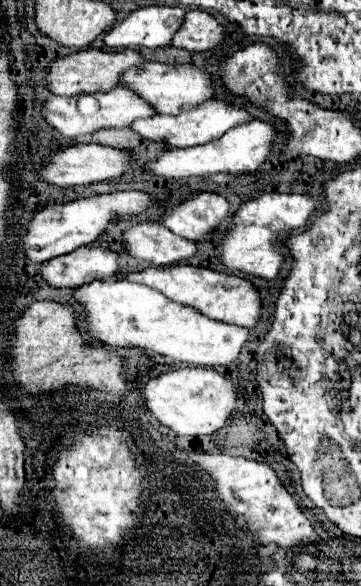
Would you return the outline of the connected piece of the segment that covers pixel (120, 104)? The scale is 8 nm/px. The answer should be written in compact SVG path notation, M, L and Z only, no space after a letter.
M114 88L114 92L76 94L76 96L50 96L44 104L44 118L66 138L94 134L104 128L126 128L134 120L156 116L156 108L130 88Z

